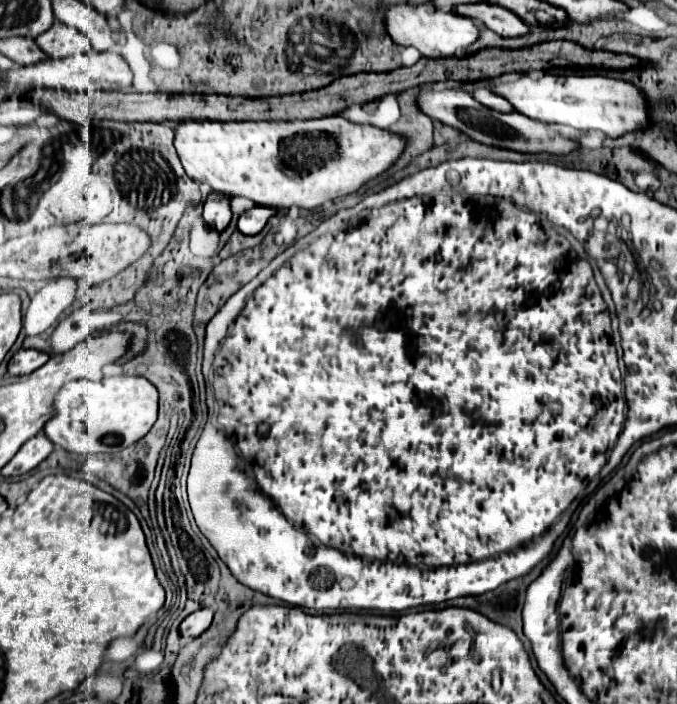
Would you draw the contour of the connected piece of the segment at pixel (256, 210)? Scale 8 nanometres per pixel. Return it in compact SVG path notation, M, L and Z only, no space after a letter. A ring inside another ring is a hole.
M257 205L257 207L253 207L253 209L245 211L245 213L241 213L241 217L239 217L239 221L237 221L237 229L239 229L243 235L257 235L257 233L265 227L267 219L269 219L273 213L275 213L273 207Z

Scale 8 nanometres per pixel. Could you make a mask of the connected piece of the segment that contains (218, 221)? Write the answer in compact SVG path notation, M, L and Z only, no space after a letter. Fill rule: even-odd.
M211 193L203 205L203 221L207 227L221 233L231 221L229 197L221 193Z

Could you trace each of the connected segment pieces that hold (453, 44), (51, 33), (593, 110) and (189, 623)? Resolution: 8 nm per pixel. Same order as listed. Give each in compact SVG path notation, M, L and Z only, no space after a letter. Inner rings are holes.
M429 3L415 7L411 5L391 7L389 11L385 11L385 27L395 43L413 45L415 49L419 49L423 57L433 57L433 59L455 57L457 49L467 49L481 37L481 27L473 19L433 9L433 5Z
M55 21L35 41L47 57L67 57L67 55L77 55L87 51L85 35L81 35L81 31L73 27L67 27L61 21Z
M521 75L517 81L509 83L491 83L499 95L503 95L517 113L543 121L543 123L561 123L575 129L599 129L607 137L621 137L625 131L635 131L637 127L645 127L649 121L649 111L645 97L631 83L621 79L611 79L603 75L571 75L559 81L555 75L543 75L533 81L527 75Z
M197 609L195 613L191 613L189 617L183 619L179 631L181 631L181 637L197 637L201 635L213 621L213 609Z

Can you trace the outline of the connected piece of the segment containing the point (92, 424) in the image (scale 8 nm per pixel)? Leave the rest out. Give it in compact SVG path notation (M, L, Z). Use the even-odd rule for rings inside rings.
M119 375L119 377L103 377L101 381L71 381L65 383L59 393L55 395L55 415L45 423L45 435L61 445L65 451L87 455L87 453L117 453L129 445L133 445L137 439L145 437L149 429L153 427L157 419L157 389L139 375Z

